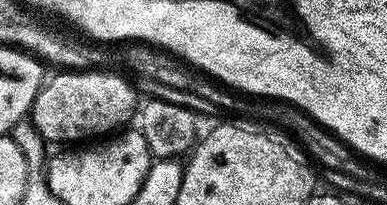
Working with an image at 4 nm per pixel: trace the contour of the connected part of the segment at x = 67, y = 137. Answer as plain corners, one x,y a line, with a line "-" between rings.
97,68
56,72
53,78
51,75
45,81
32,105
30,120
47,143
80,144
83,138
96,140
127,127
131,123
128,121
137,117
135,88
122,75
111,74
109,70

